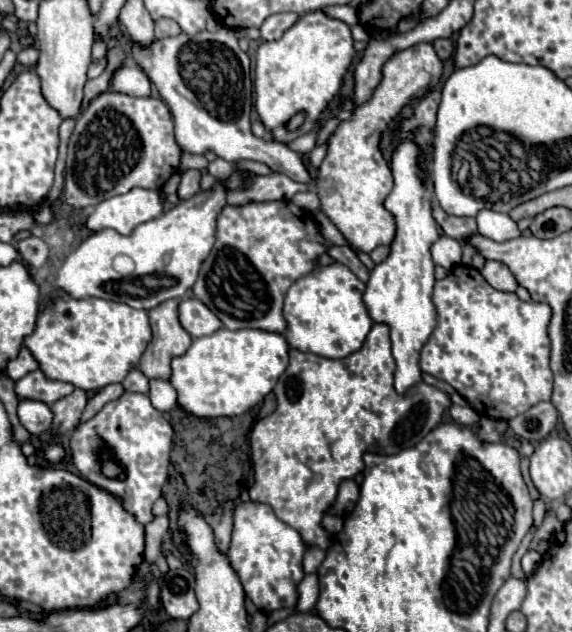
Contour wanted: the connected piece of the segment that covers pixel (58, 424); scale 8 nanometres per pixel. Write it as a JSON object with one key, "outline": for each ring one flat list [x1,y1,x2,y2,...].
{"outline":[[76,388,72,394,68,394,68,396,60,398,60,400,56,400,54,404,50,404,50,410,54,414,52,436,66,434,80,422,86,400,88,400,88,394,84,390,80,390,80,388]]}

